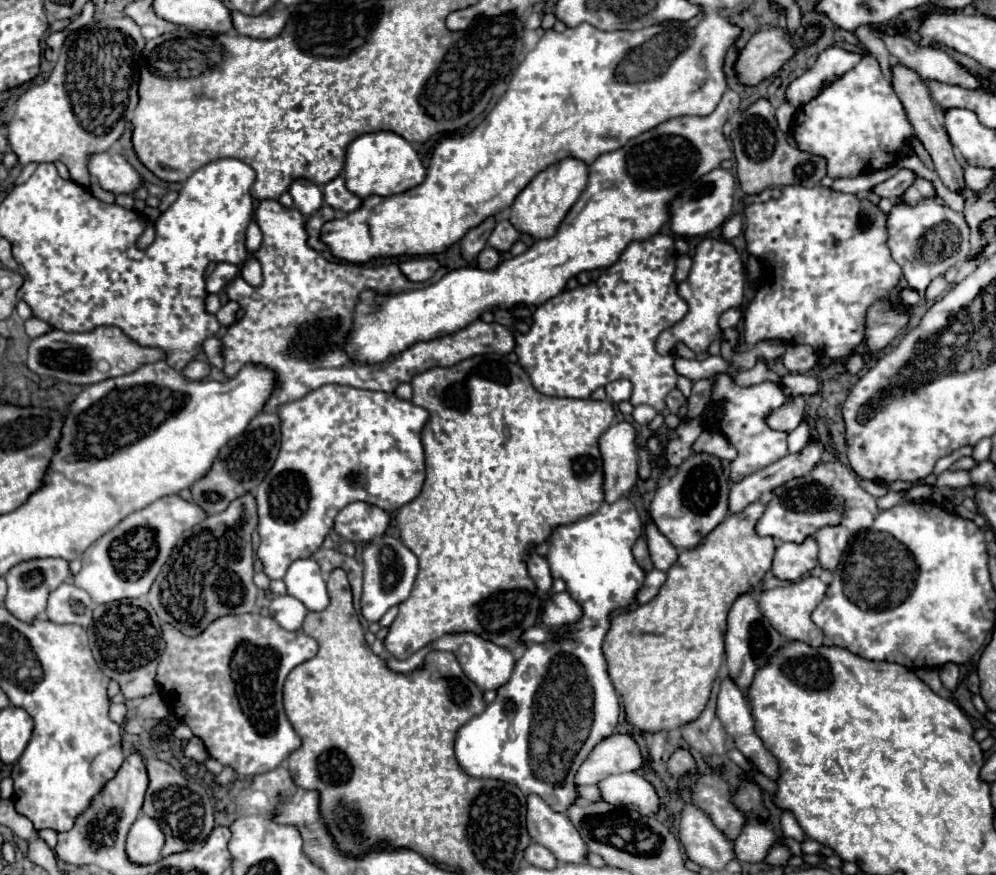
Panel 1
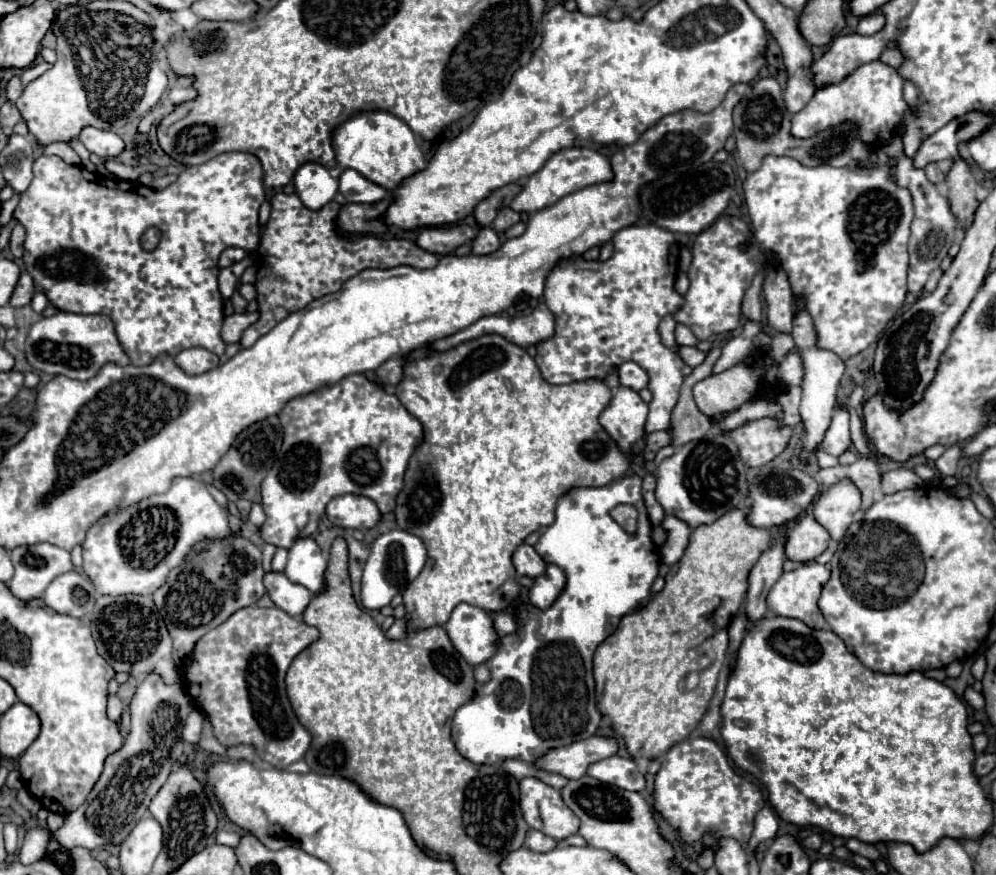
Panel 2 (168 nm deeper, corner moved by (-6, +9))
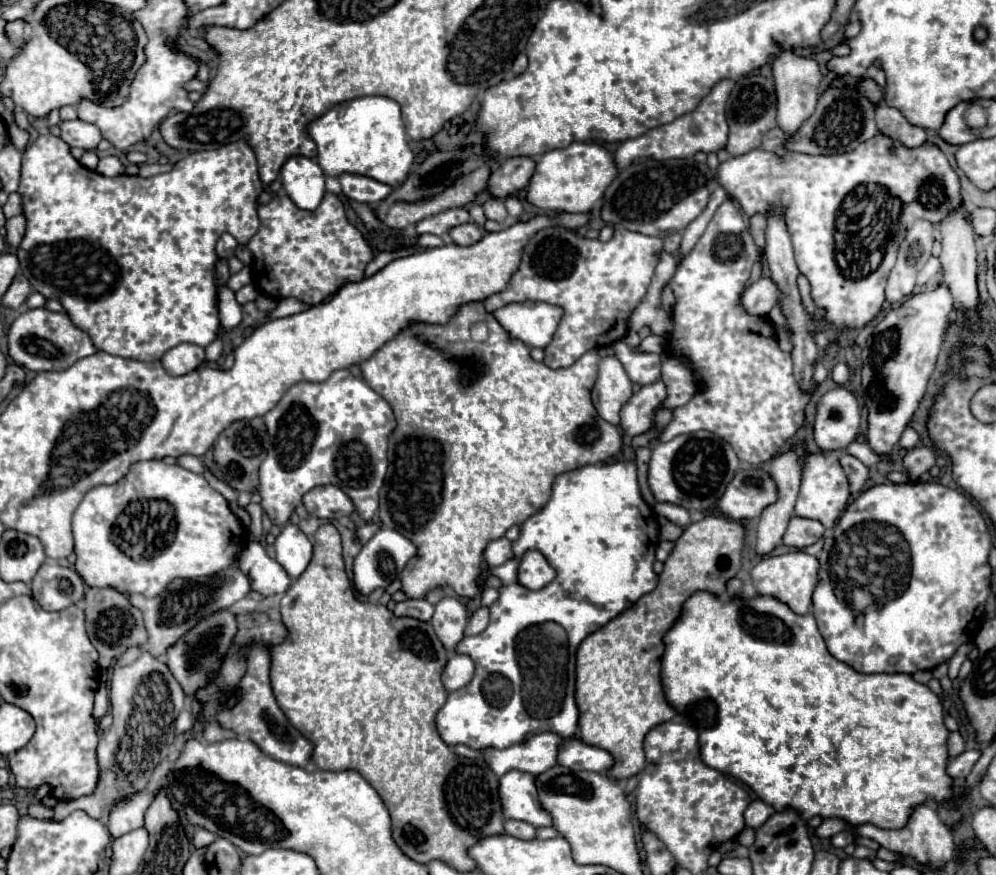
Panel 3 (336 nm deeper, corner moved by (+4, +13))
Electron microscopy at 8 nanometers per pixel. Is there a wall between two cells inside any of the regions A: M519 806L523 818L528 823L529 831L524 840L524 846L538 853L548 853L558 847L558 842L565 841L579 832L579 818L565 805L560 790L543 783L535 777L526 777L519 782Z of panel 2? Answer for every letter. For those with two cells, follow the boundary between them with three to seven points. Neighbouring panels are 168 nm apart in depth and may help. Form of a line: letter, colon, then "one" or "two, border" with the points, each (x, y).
A: two, border (530, 828), (540, 830), (557, 842)

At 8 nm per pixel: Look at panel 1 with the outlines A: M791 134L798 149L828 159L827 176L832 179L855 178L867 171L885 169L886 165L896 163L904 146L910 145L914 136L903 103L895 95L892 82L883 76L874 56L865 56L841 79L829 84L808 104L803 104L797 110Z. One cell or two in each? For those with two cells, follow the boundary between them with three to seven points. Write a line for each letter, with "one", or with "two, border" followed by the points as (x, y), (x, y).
A: one

